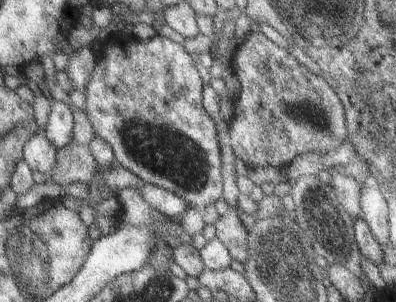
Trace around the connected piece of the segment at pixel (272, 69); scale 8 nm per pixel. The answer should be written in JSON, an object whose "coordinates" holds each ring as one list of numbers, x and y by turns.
{"coordinates":[[250,31,232,54,232,72,239,81,239,94,233,101,233,114,226,123,229,144,235,157,247,167,274,166,283,169,298,154,335,150,347,139,343,108,337,95,321,77,297,63,288,51,273,44,261,32]]}

